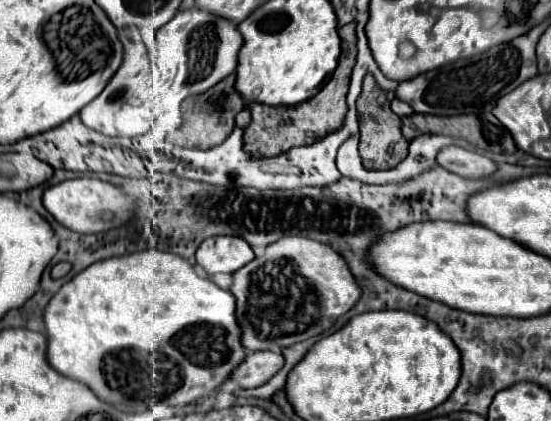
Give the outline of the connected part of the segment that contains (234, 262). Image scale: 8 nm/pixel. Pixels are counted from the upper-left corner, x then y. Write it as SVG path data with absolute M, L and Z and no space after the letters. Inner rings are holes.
M209 237L197 249L197 265L205 269L207 275L215 273L235 273L247 265L255 255L253 249L237 237Z

